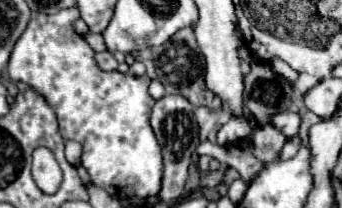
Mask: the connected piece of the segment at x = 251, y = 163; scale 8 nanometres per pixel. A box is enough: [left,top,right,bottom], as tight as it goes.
[196,141,263,183]

